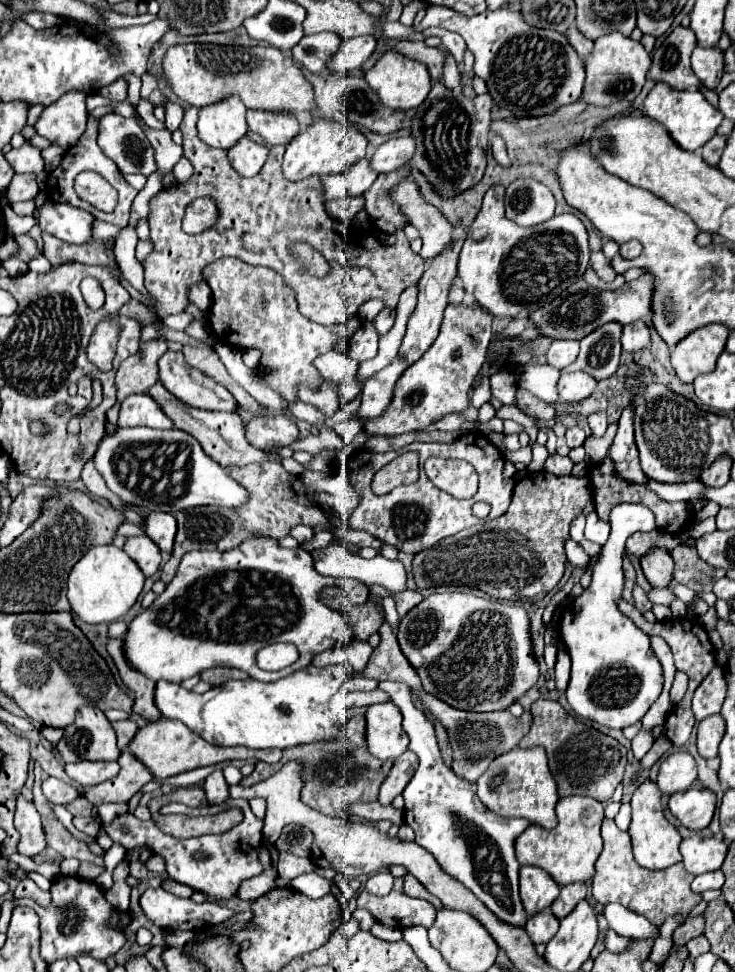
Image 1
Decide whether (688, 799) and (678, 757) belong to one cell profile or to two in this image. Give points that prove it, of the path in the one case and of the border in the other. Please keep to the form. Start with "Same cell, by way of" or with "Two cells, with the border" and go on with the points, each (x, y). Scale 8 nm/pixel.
Two cells, with the border (666, 799), (669, 796), (671, 796), (671, 794), (676, 794), (677, 792), (688, 790), (689, 788), (691, 788), (691, 786), (697, 784)

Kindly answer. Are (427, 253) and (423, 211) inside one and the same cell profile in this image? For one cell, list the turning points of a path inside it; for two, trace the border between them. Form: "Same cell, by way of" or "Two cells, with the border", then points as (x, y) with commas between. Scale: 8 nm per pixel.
Same cell, by way of (439, 227)

